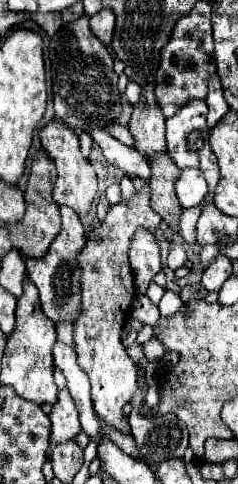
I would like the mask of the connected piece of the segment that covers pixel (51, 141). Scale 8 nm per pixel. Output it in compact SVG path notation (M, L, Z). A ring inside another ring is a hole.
M50 121L46 127L40 129L40 141L44 151L50 155L50 159L56 165L56 183L54 183L54 191L52 197L58 205L68 205L72 207L80 217L84 217L96 197L98 191L98 179L94 173L94 167L90 165L90 161L86 161L80 153L80 143L78 143L78 135L68 129L64 123L58 121Z

